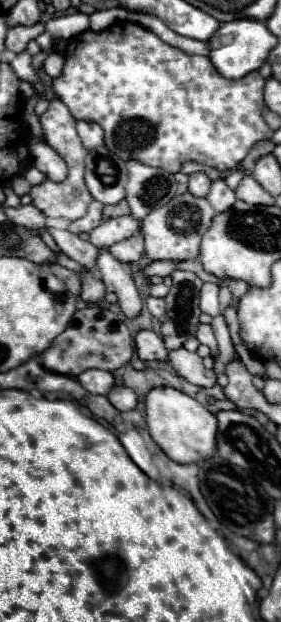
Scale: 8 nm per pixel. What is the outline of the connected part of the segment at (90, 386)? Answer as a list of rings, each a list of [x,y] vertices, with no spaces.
[[[86,369],[84,373],[78,375],[80,385],[96,395],[108,395],[108,391],[114,387],[114,377],[110,371],[102,369]]]

